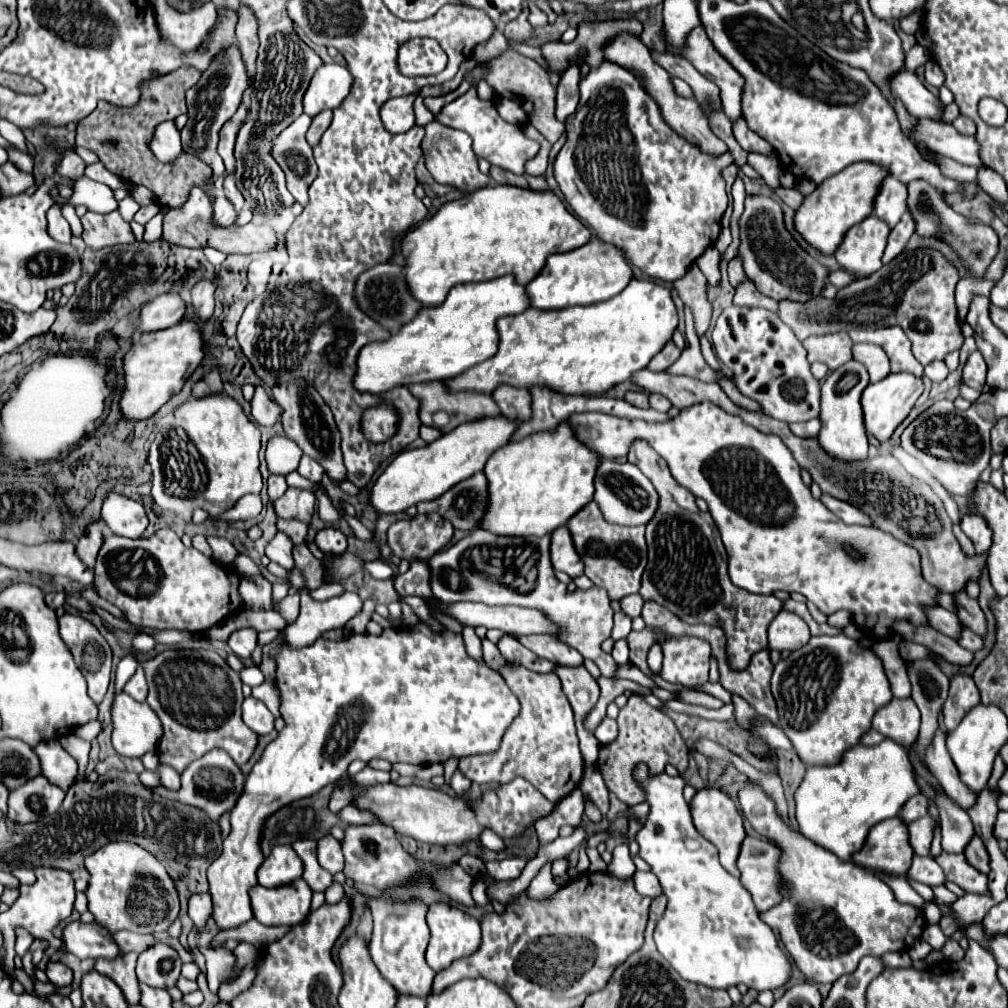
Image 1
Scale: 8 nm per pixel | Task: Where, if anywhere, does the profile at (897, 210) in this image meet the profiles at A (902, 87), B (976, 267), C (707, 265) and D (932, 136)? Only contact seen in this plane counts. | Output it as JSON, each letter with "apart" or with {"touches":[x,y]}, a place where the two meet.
{"A":"apart","B":{"touches":[907,197]},"C":"apart","D":"apart"}

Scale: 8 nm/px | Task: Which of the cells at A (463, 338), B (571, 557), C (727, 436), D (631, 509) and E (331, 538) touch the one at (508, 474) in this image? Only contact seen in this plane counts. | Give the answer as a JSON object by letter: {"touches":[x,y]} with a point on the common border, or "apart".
{"A":"apart","B":{"touches":[557,528]},"C":{"touches":[582,441]},"D":{"touches":[594,479]},"E":"apart"}

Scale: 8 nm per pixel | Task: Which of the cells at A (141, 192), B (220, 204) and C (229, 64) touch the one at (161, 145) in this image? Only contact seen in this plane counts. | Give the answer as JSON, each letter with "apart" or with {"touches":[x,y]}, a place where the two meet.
{"A":"apart","B":"apart","C":{"touches":[180,140]}}

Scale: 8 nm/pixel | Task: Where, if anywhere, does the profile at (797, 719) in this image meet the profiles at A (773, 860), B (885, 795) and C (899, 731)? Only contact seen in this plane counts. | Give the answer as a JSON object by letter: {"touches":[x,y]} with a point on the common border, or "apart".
{"A":"apart","B":{"touches":[834,764]},"C":{"touches":[878,709]}}

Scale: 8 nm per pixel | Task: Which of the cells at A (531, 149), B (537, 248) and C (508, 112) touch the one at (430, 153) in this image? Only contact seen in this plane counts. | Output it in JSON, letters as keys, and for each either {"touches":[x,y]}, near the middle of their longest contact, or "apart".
{"A":{"touches":[460,130]},"B":{"touches":[478,189]},"C":"apart"}

